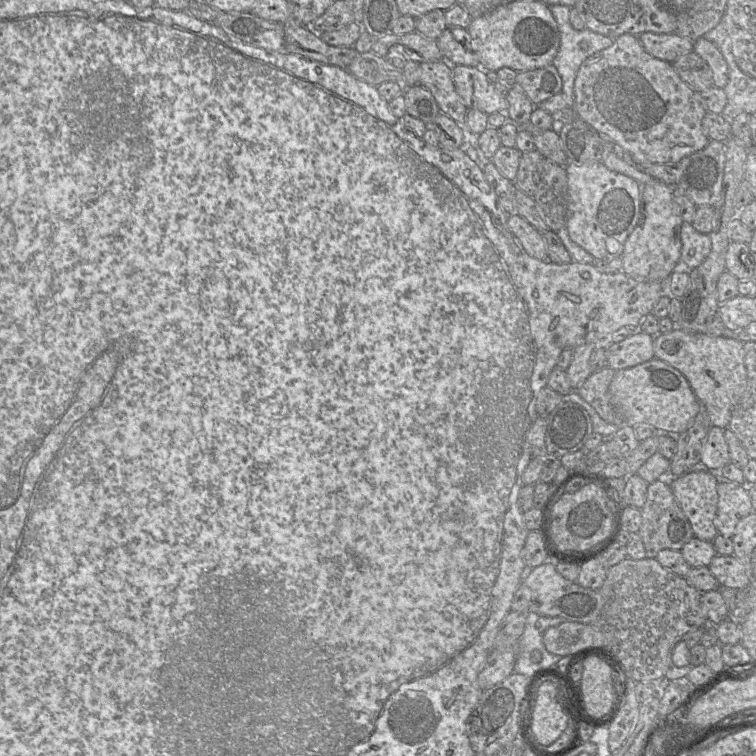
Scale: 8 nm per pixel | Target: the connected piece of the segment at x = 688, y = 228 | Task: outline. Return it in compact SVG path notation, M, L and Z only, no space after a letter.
M691 223L681 226L681 257L689 269L698 267L711 251L711 239L708 234L698 232Z

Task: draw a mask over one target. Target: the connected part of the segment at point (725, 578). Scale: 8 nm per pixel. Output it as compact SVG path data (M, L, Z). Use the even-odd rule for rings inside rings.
M716 555L708 568L720 587L743 589L750 584L743 565L734 555Z

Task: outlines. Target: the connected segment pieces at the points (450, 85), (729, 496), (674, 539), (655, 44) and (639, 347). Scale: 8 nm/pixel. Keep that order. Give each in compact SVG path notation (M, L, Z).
M443 59L420 63L419 85L431 92L441 113L449 116L460 126L465 126L468 108L456 92L450 63Z
M720 480L717 485L718 506L715 526L718 534L732 538L738 522L753 512L747 483L738 484Z
M670 475L648 485L645 504L640 509L642 515L638 534L646 550L647 558L656 558L662 549L680 551L694 536L689 520L677 502L669 484Z
M643 32L639 41L652 56L673 63L680 56L693 51L694 42L675 33Z
M644 332L607 345L608 366L617 371L631 368L654 358L654 337Z

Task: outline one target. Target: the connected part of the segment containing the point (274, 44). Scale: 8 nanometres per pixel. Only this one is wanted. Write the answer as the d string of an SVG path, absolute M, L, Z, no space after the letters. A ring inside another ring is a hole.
M252 11L220 13L214 24L246 44L267 51L284 49L284 24L261 18Z

